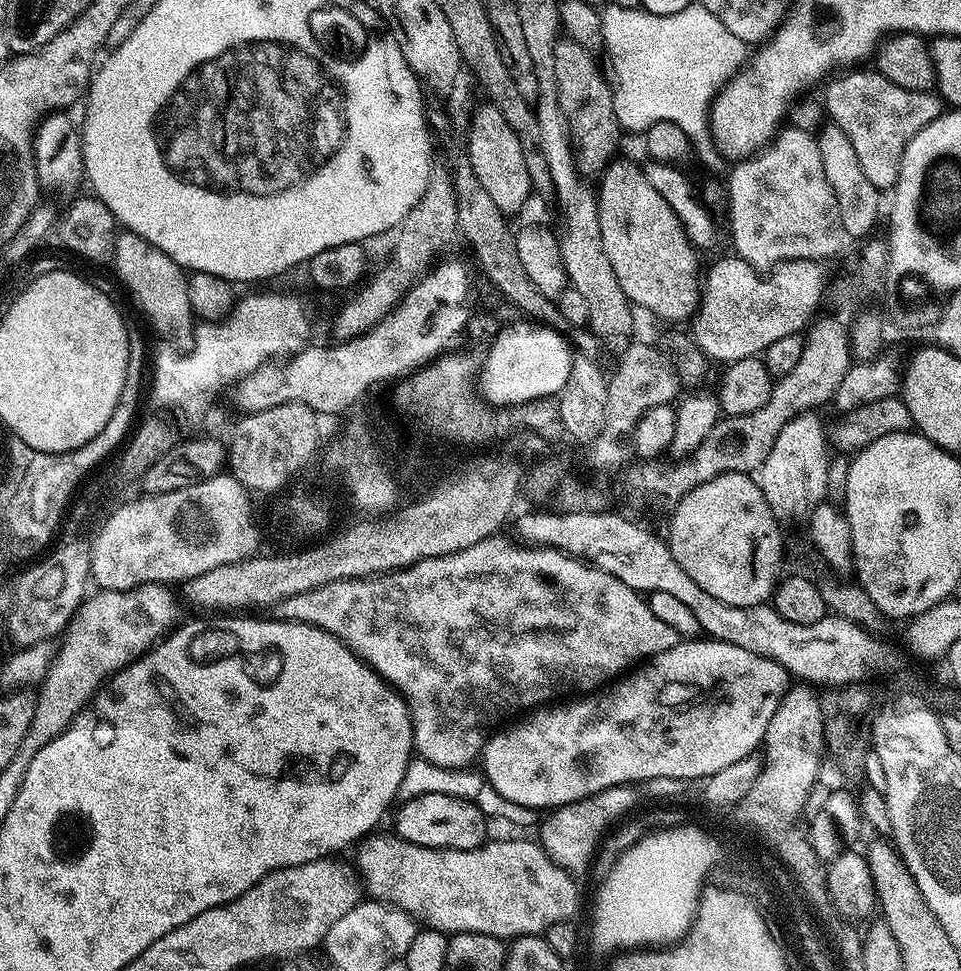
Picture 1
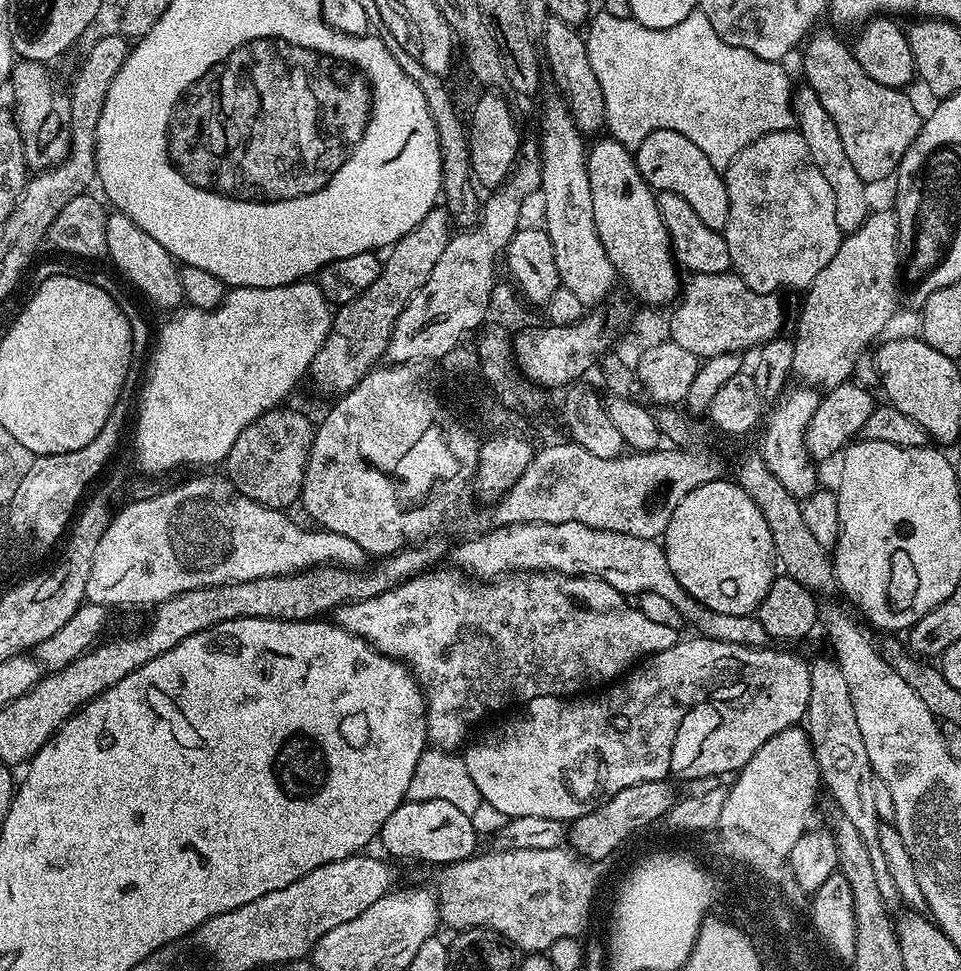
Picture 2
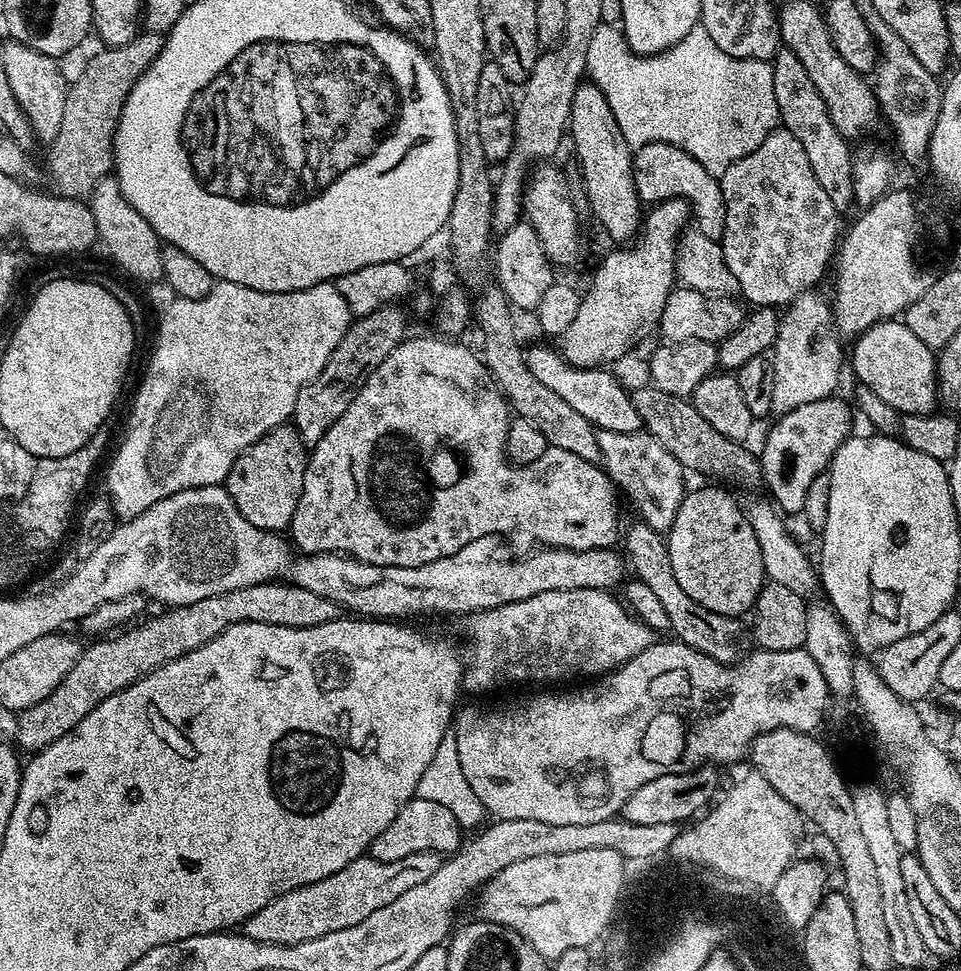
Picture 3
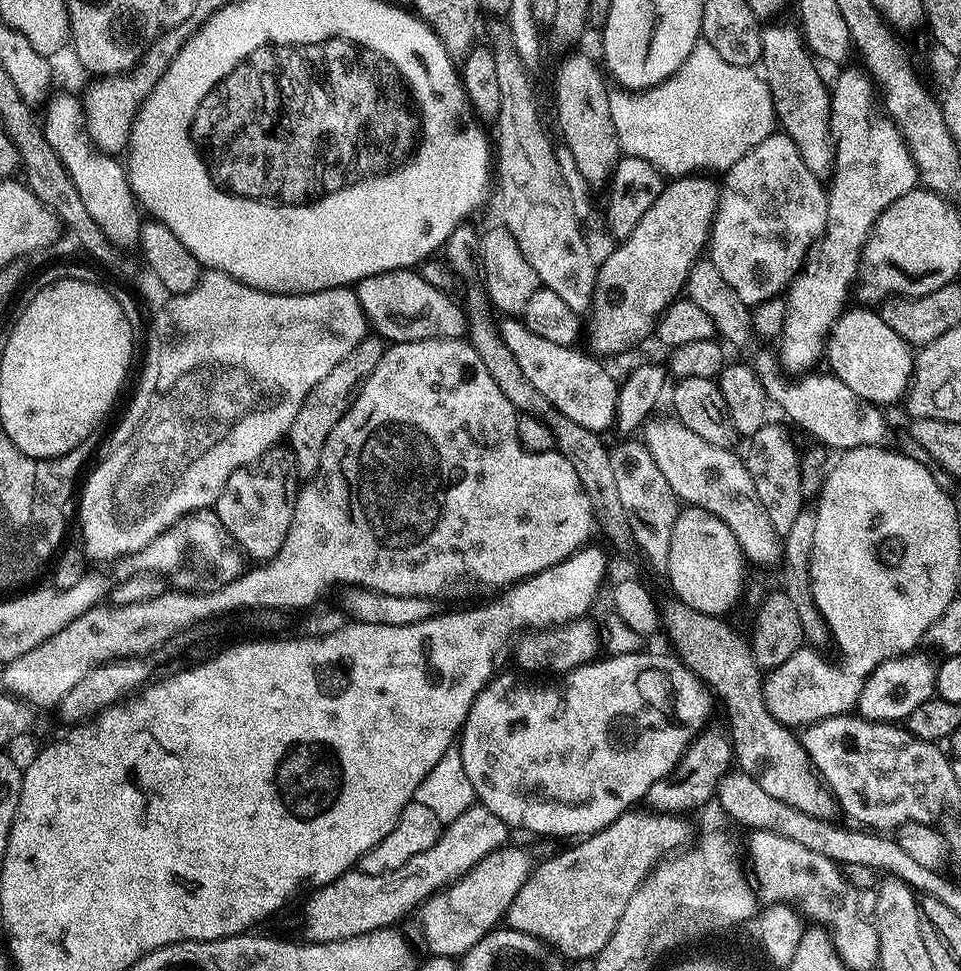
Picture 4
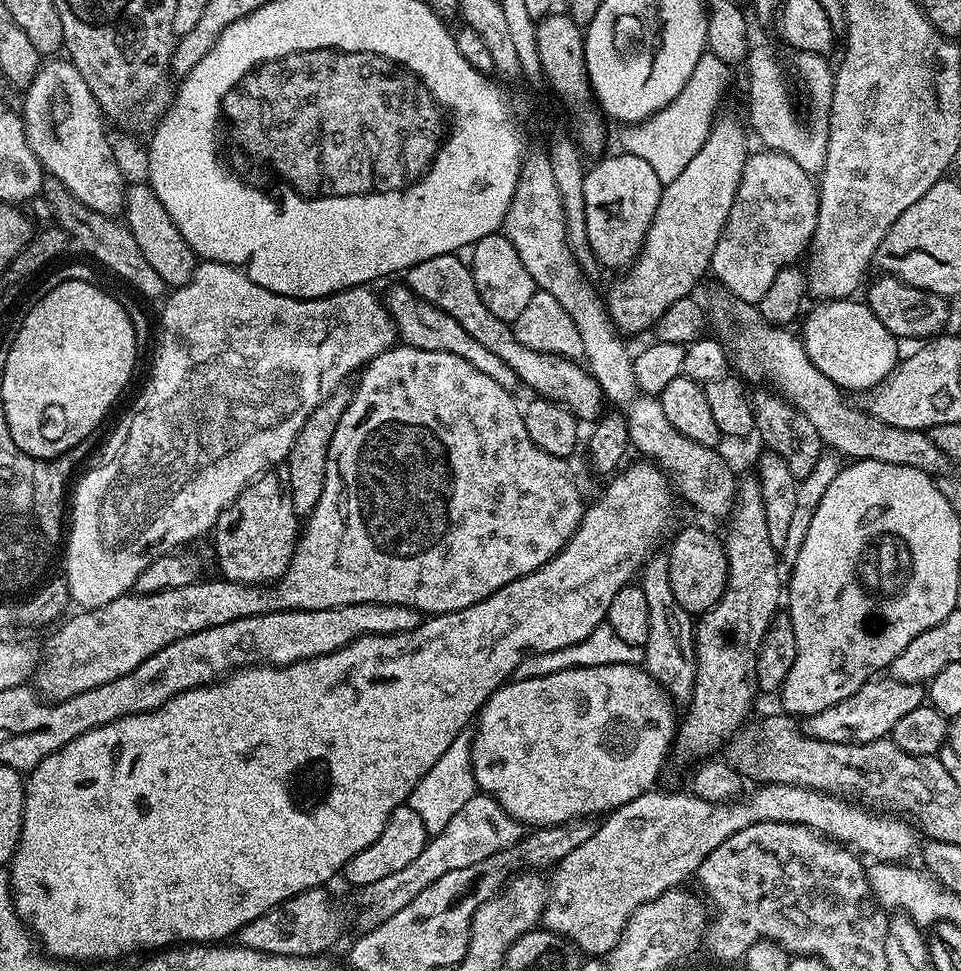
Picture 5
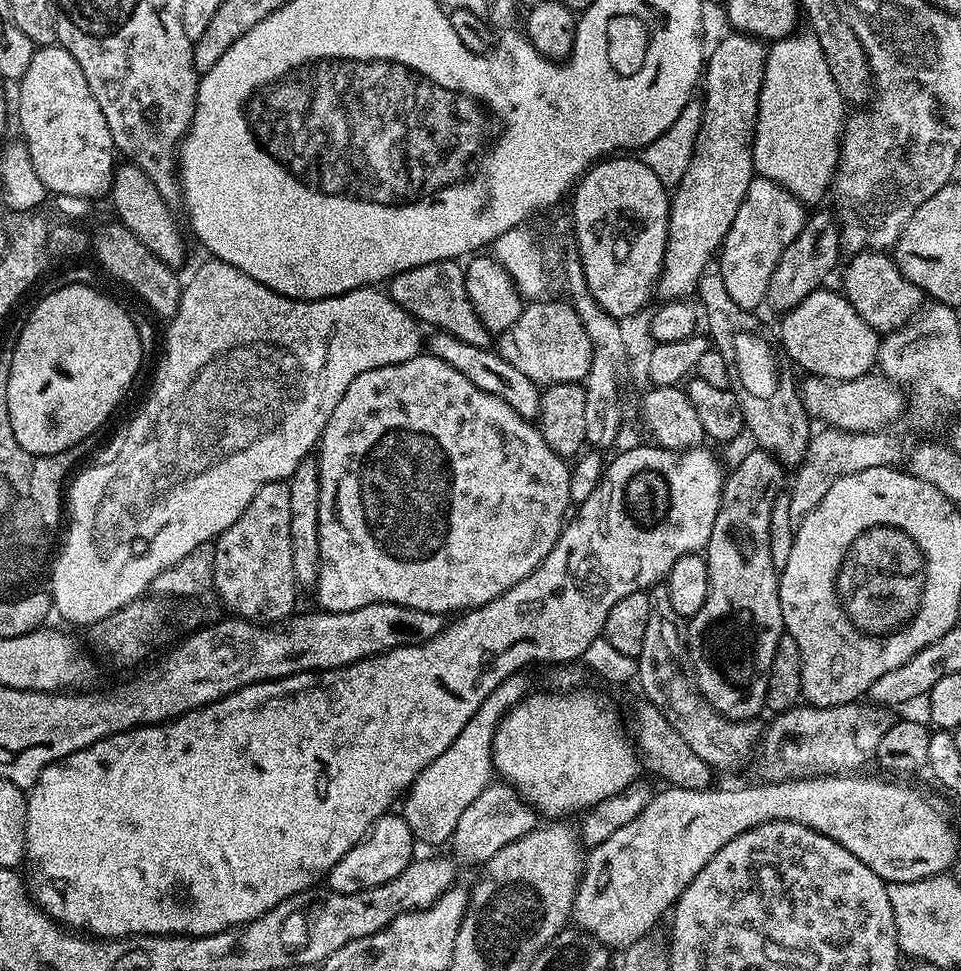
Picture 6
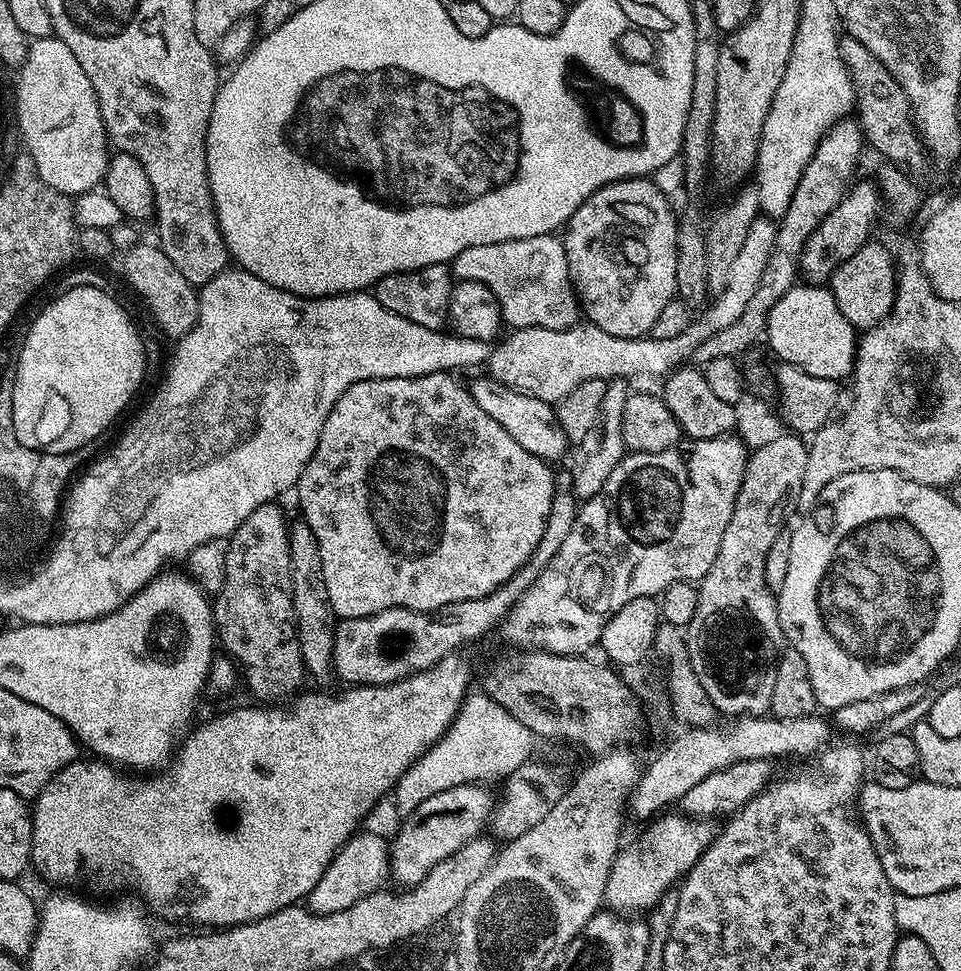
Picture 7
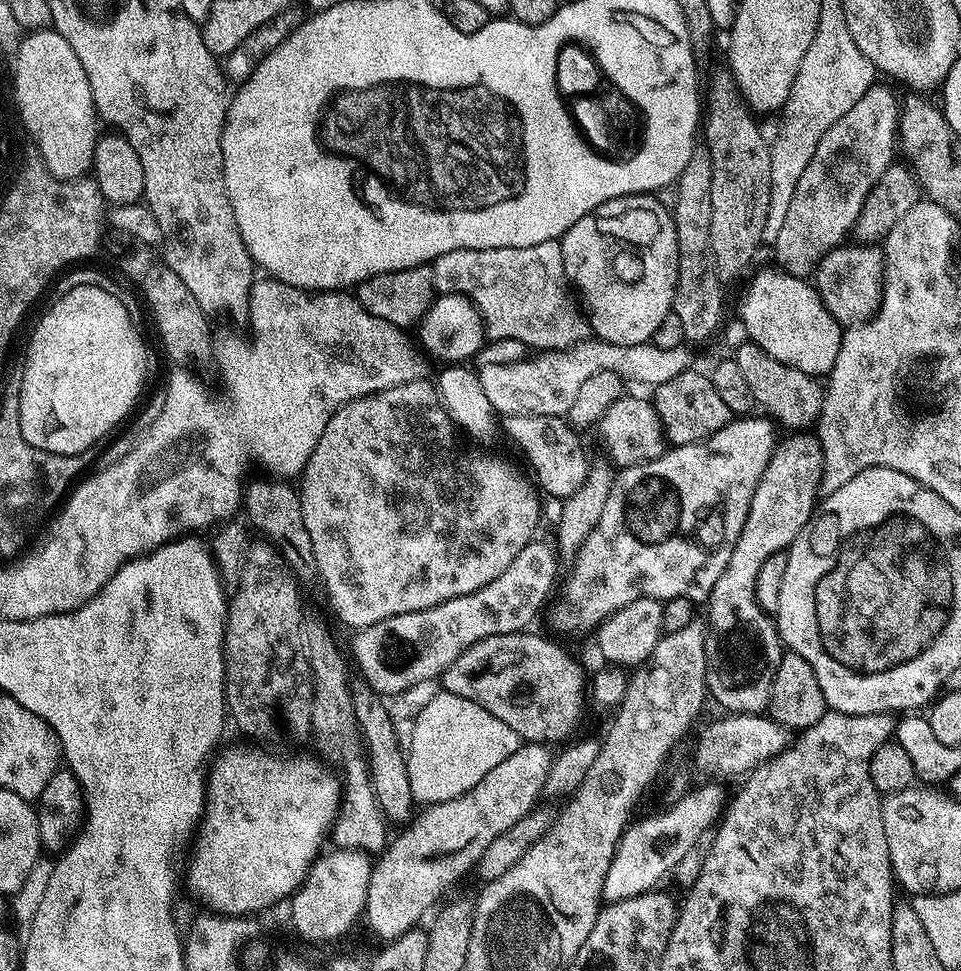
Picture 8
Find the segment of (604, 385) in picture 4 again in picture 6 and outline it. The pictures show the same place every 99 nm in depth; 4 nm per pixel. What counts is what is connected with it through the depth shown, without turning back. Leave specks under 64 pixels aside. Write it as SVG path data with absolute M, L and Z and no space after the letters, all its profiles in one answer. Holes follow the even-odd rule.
M439 260L426 262L422 266L414 266L410 270L402 270L397 276L387 281L386 291L393 302L402 306L421 325L454 334L454 338L462 338L462 342L470 342L470 346L488 348L493 343L493 333L478 318L470 298L466 294L464 268L456 260Z

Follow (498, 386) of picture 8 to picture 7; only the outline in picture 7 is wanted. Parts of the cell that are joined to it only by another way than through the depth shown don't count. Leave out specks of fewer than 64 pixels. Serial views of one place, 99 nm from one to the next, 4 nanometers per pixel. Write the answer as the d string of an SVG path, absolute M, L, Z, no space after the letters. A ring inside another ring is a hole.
M757 218L753 222L746 242L742 244L741 253L738 254L738 258L734 258L734 267L730 269L730 282L726 290L719 292L711 301L712 313L705 320L693 319L687 330L678 338L614 338L614 334L606 334L606 330L594 326L591 322L577 322L574 327L562 330L517 328L509 331L509 336L505 335L491 349L486 365L487 371L492 379L501 380L506 386L545 400L553 406L564 400L566 394L570 394L570 390L582 386L582 382L608 382L613 378L644 376L647 372L652 376L660 376L659 378L667 377L687 361L684 360L687 356L688 359L695 357L698 346L702 346L706 338L714 338L714 334L734 326L734 322L742 318L746 304L750 302L750 298L754 298L754 290L758 290L762 282L762 274L766 270L766 264L770 262L770 254L776 248L777 229L777 221L772 218Z

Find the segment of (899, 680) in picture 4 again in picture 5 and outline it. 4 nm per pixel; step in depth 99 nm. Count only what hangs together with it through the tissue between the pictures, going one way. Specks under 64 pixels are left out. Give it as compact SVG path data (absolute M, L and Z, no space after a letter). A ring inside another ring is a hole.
M891 678L879 679L869 680L868 683L857 687L850 698L807 717L803 721L803 731L814 740L839 744L869 744L885 739L891 733L894 722L898 722L898 718L910 714L910 710L925 703L926 692L919 684L907 684Z

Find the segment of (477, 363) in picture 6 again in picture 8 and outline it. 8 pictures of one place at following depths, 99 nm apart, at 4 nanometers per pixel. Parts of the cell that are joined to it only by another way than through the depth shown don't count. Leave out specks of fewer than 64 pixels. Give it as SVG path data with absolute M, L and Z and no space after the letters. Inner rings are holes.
M510 416L503 421L508 436L524 451L527 467L541 493L567 498L587 480L590 459L580 445L577 429L562 416Z

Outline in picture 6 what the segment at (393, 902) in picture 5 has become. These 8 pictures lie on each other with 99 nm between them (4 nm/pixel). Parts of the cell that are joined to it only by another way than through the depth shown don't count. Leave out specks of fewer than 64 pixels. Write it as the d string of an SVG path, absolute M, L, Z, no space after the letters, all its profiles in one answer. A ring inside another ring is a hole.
M506 782L489 783L486 790L474 798L474 802L462 812L456 823L455 832L450 841L453 857L459 862L468 864L485 864L494 854L517 841L538 824L538 814L531 805L520 799L519 792Z

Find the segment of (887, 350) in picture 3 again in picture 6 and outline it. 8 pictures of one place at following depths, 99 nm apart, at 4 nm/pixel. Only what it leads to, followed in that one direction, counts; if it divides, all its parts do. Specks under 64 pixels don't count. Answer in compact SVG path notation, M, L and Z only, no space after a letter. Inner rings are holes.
M839 291L812 292L783 320L778 336L797 369L805 368L805 373L838 381L856 380L869 375L877 367L881 337Z

